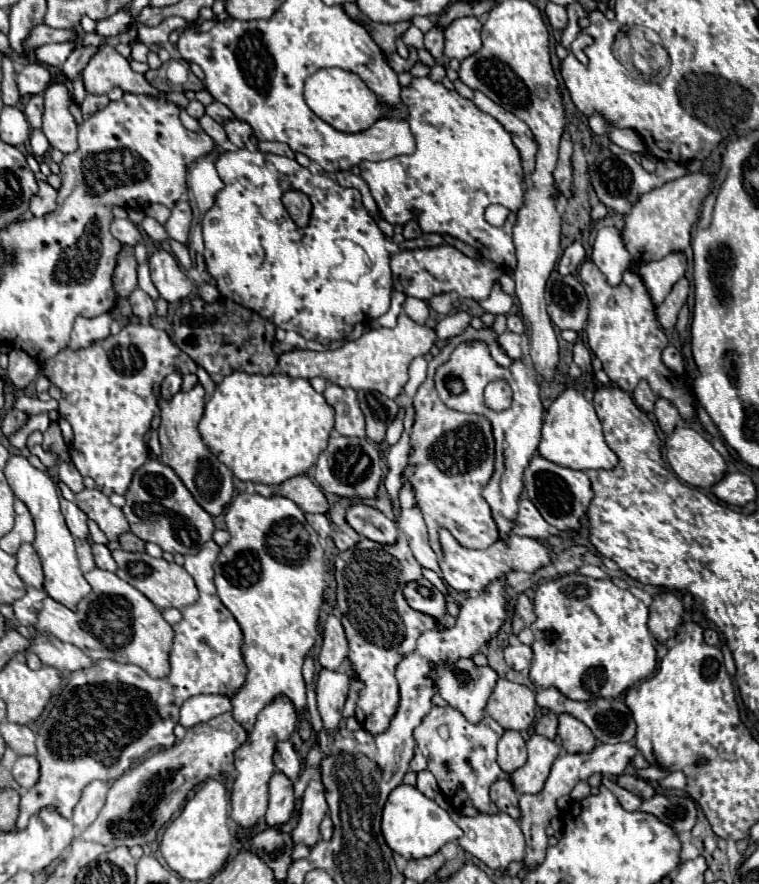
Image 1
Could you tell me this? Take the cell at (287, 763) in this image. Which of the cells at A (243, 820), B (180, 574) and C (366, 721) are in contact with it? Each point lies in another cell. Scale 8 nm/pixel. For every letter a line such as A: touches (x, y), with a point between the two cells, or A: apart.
A: touches (274, 752)
B: apart
C: apart

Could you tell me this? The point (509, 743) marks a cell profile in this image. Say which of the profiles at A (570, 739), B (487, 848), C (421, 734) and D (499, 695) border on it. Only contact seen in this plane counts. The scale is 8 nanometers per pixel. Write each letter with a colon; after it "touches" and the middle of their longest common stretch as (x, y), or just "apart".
A: apart
B: apart
C: touches (496, 755)
D: touches (515, 730)

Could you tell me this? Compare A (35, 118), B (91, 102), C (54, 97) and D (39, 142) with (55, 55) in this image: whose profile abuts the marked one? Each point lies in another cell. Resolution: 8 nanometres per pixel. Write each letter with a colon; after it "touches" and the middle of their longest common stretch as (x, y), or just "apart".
A: apart
B: apart
C: apart
D: apart

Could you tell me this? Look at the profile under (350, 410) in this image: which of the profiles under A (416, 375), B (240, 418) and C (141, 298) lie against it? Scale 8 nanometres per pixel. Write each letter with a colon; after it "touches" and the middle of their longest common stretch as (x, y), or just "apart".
A: apart
B: touches (333, 410)
C: apart

